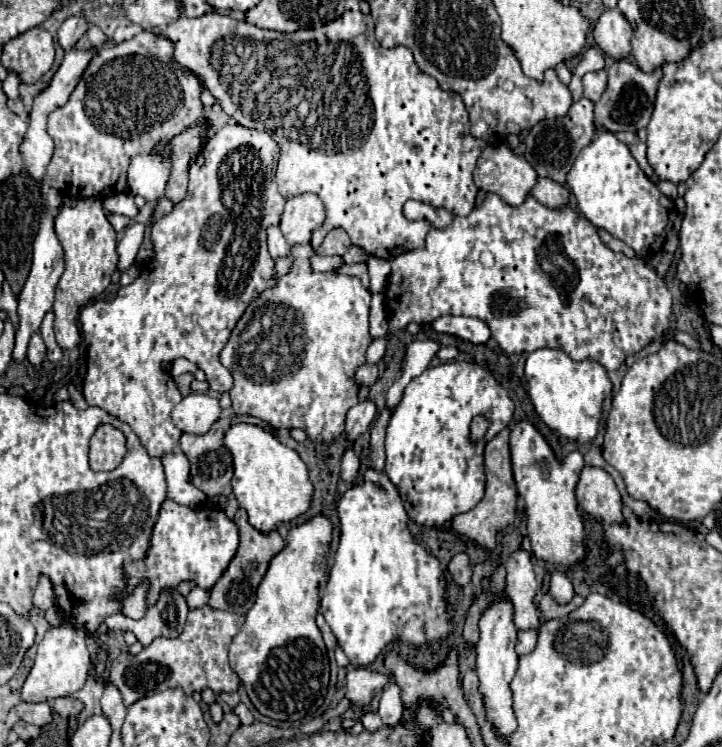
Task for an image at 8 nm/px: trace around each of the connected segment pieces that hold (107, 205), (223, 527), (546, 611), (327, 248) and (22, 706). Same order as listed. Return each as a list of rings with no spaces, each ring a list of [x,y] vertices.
[[[122,192],[122,194],[114,194],[114,196],[108,196],[102,200],[102,208],[110,214],[124,214],[124,216],[130,216],[134,218],[138,214],[138,208],[134,204],[134,198],[132,194],[128,192]]]
[[[166,500],[162,504],[160,518],[152,530],[148,556],[124,568],[128,576],[128,594],[142,580],[150,582],[148,606],[152,606],[158,600],[160,588],[176,588],[184,580],[194,580],[196,586],[210,590],[212,584],[216,584],[216,580],[228,566],[228,560],[232,560],[232,556],[236,554],[236,548],[238,548],[238,528],[232,520],[226,518],[224,512],[192,510],[172,500]]]
[[[544,594],[538,606],[540,606],[542,616],[544,616],[546,620],[552,620],[552,618],[566,616],[568,612],[576,610],[582,602],[584,602],[584,598],[582,598],[582,596],[574,596],[574,598],[572,598],[572,602],[568,602],[568,604],[556,604],[556,602],[552,600],[552,596],[550,596],[550,594]]]
[[[336,228],[336,230],[332,230],[332,232],[324,238],[324,242],[320,244],[320,248],[318,248],[316,252],[322,254],[322,256],[334,256],[334,254],[342,256],[350,246],[352,246],[352,242],[350,242],[348,234],[346,234],[344,230]]]
[[[20,702],[16,706],[16,714],[34,726],[46,726],[48,722],[52,722],[52,708],[48,702],[40,702],[40,704],[28,704],[28,702]]]

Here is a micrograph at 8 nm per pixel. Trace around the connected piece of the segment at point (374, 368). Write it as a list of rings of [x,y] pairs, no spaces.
[[[362,364],[356,372],[356,382],[362,386],[372,386],[372,382],[376,382],[379,376],[378,366],[376,364]]]

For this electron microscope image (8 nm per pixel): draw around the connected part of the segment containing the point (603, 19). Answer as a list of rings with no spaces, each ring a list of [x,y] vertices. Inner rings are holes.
[[[618,8],[604,10],[602,16],[598,18],[598,22],[594,24],[592,34],[594,34],[598,48],[606,56],[610,56],[614,60],[622,60],[630,54],[632,26],[628,24],[628,20],[622,16],[622,12]]]

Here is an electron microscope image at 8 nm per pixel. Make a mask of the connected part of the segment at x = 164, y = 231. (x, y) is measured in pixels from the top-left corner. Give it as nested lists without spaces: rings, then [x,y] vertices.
[[[234,122],[220,128],[202,150],[204,162],[190,168],[188,196],[168,216],[152,224],[150,238],[154,256],[142,268],[140,276],[130,286],[122,286],[112,302],[98,300],[80,312],[80,324],[88,344],[84,398],[88,406],[104,408],[112,416],[128,422],[150,456],[162,458],[174,452],[182,436],[170,420],[170,412],[182,396],[172,376],[162,370],[162,364],[184,356],[206,372],[212,390],[222,394],[232,388],[232,374],[220,364],[218,356],[248,304],[276,284],[272,278],[274,260],[266,250],[266,228],[280,224],[286,204],[274,180],[278,154],[280,148],[268,132],[250,130]]]

